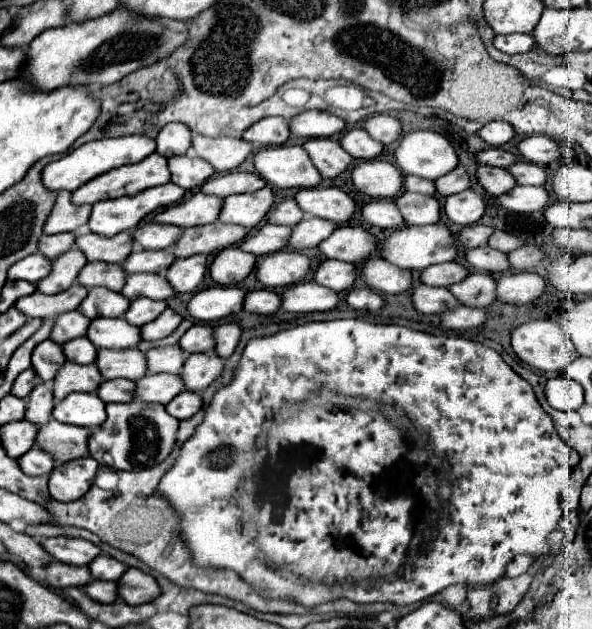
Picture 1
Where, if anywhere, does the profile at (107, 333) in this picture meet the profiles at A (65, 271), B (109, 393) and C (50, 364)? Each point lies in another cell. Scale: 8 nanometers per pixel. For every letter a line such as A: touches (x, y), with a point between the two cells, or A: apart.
A: apart
B: apart
C: apart

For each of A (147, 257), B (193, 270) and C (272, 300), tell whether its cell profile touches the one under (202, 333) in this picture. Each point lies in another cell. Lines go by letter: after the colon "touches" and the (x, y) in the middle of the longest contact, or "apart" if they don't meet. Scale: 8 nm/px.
A: apart
B: apart
C: apart

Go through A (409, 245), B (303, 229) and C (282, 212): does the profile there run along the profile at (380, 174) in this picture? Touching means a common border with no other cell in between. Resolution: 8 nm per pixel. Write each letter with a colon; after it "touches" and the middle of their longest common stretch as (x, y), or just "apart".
A: apart
B: apart
C: apart

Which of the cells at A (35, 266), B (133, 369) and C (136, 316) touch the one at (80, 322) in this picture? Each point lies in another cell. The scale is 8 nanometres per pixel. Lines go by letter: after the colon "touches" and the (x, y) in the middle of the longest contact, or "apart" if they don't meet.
A: apart
B: apart
C: apart

